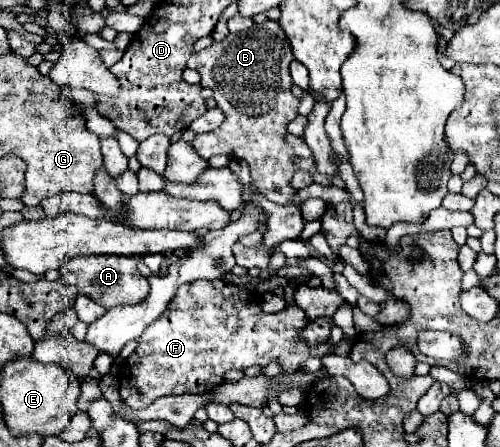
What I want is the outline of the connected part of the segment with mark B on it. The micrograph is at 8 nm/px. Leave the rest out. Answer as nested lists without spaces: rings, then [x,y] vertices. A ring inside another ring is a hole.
[[[268,20],[264,24],[254,24],[254,28],[228,36],[222,42],[214,42],[210,48],[206,48],[198,54],[192,54],[188,58],[188,68],[194,68],[202,76],[202,82],[200,82],[202,86],[208,86],[214,90],[216,106],[226,116],[224,124],[220,124],[216,130],[198,134],[192,142],[192,146],[204,158],[210,158],[214,154],[228,154],[228,156],[246,160],[250,166],[250,172],[252,172],[252,180],[254,180],[256,188],[260,190],[260,194],[268,196],[268,200],[272,200],[276,204],[286,204],[296,196],[296,190],[290,186],[290,178],[298,170],[294,166],[296,154],[294,154],[292,146],[286,142],[286,126],[288,126],[288,122],[292,122],[296,118],[296,110],[300,106],[300,98],[296,98],[290,90],[292,78],[290,78],[288,66],[290,66],[292,58],[294,58],[292,48],[290,48],[290,42],[288,42],[284,30],[280,28],[278,22],[272,22],[272,20]]]

